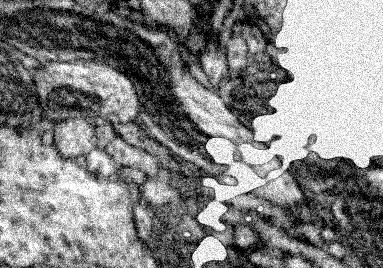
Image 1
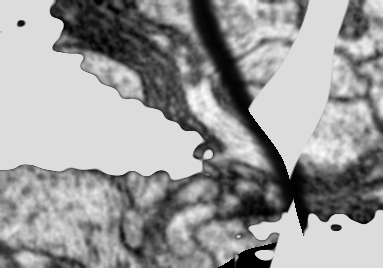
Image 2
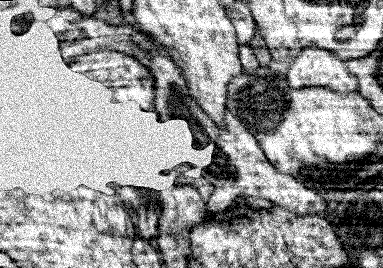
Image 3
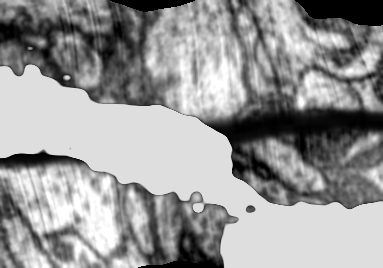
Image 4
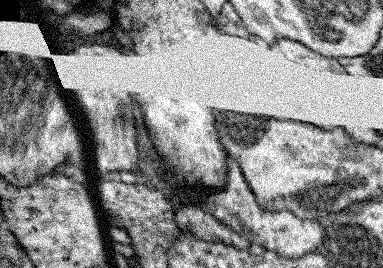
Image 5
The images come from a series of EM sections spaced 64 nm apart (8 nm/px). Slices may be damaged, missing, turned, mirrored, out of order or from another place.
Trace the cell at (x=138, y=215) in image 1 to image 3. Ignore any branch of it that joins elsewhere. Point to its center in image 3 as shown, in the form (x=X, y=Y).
(x=147, y=260)

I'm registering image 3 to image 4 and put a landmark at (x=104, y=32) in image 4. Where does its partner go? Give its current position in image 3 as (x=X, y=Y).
(x=95, y=9)

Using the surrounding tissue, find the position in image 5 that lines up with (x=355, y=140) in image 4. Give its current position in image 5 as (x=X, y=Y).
(x=343, y=193)

